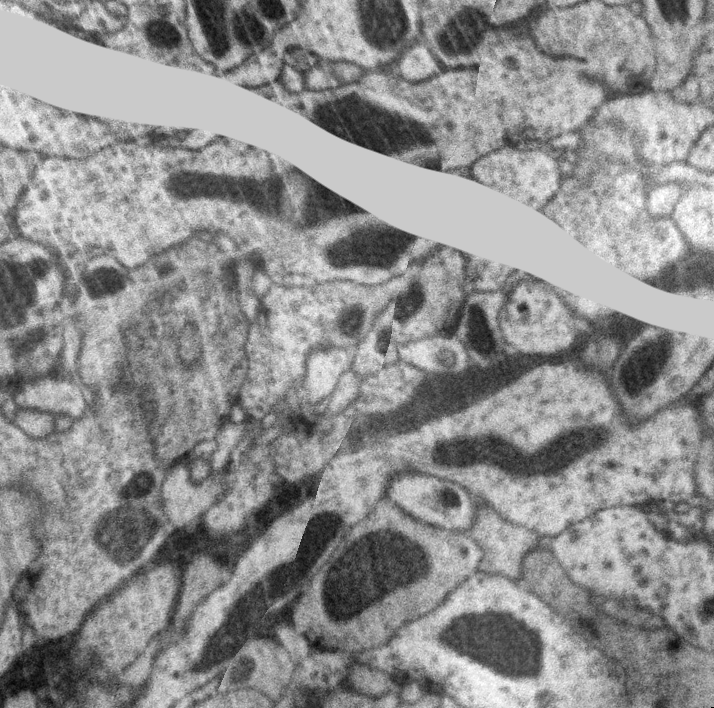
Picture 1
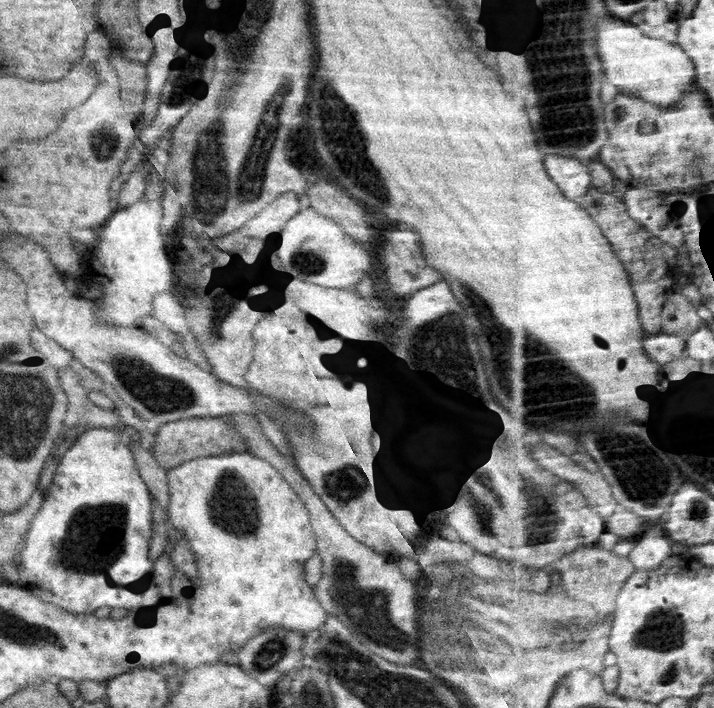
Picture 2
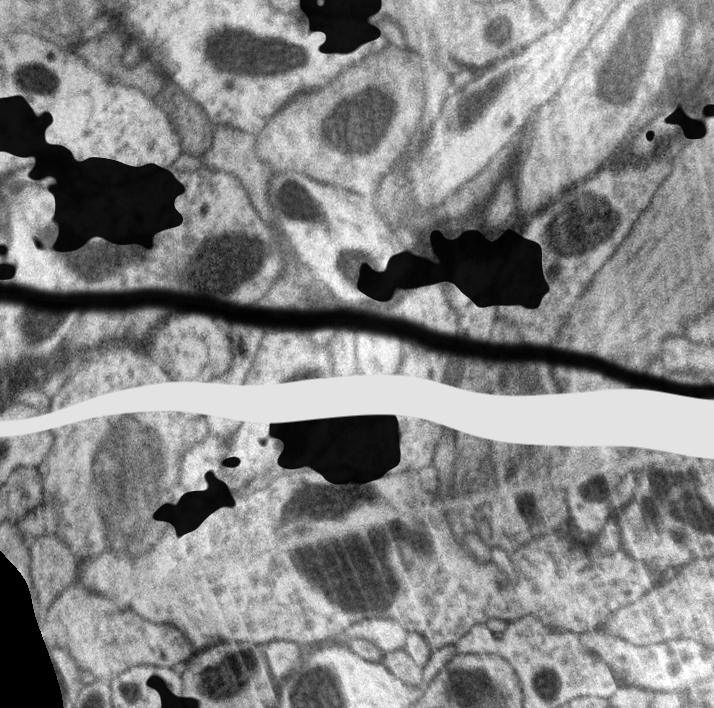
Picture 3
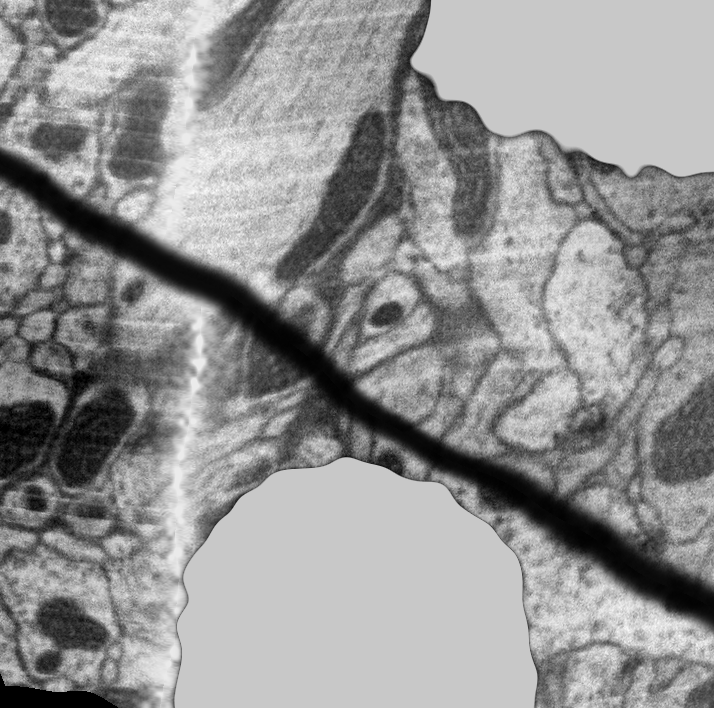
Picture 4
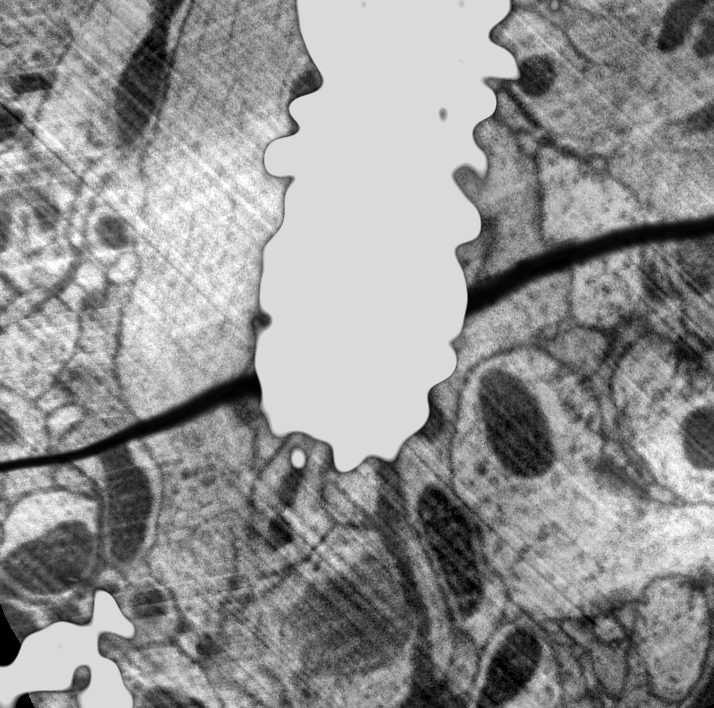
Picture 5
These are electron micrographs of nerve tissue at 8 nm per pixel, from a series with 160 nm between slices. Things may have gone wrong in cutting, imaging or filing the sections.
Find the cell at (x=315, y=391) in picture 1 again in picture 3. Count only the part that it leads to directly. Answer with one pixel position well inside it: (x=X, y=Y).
(x=379, y=351)

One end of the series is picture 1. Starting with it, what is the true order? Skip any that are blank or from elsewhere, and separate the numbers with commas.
1, 3, 5, 4, 2

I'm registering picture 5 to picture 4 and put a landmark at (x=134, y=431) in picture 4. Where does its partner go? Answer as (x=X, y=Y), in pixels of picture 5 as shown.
(x=160, y=512)

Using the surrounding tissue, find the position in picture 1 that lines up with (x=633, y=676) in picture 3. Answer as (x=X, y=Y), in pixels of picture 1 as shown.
(x=46, y=109)

